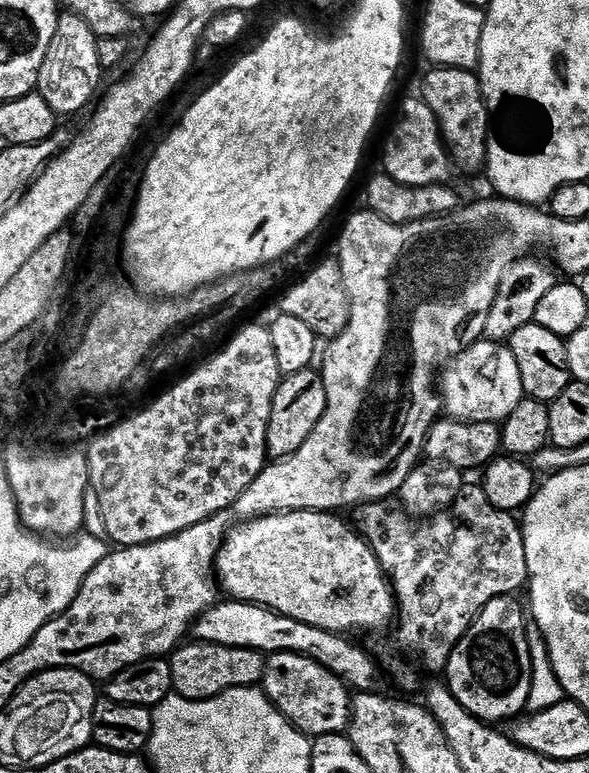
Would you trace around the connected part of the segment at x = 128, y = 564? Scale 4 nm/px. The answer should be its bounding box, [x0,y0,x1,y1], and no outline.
[32,522,218,682]

